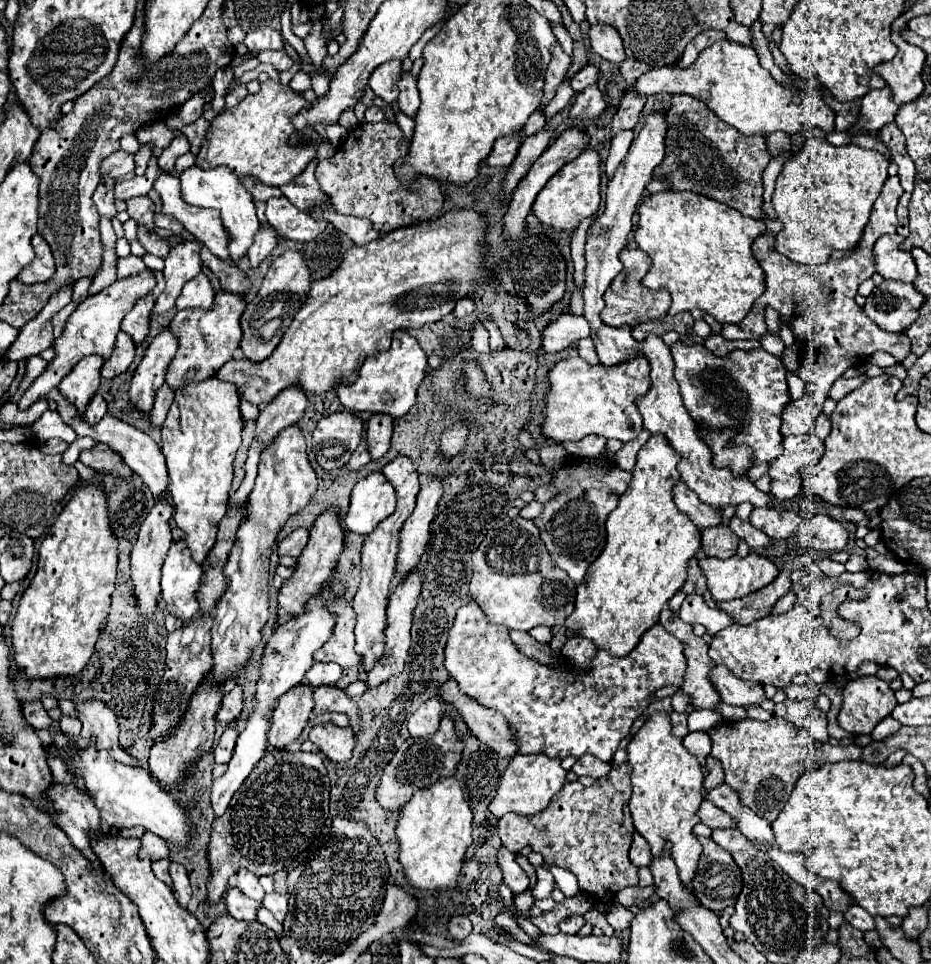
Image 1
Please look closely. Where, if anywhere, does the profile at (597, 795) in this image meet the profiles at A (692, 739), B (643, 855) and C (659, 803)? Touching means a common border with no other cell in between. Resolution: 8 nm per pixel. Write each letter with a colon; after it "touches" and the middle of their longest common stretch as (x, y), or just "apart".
A: apart
B: touches (629, 849)
C: touches (630, 796)

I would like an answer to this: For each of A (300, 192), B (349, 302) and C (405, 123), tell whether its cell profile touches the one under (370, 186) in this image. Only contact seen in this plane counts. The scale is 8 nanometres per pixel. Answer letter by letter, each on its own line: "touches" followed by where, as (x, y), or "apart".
A: touches (320, 185)
B: touches (409, 225)
C: touches (402, 131)

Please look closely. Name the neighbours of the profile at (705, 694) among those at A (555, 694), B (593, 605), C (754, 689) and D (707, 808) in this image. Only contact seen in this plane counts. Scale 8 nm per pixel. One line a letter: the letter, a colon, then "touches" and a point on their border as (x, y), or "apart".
A: touches (683, 648)
B: touches (661, 612)
C: touches (714, 684)
D: apart

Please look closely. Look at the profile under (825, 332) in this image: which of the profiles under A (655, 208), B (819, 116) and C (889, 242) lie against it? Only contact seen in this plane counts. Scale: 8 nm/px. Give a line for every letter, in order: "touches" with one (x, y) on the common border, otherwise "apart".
A: touches (765, 280)
B: apart
C: touches (873, 247)

